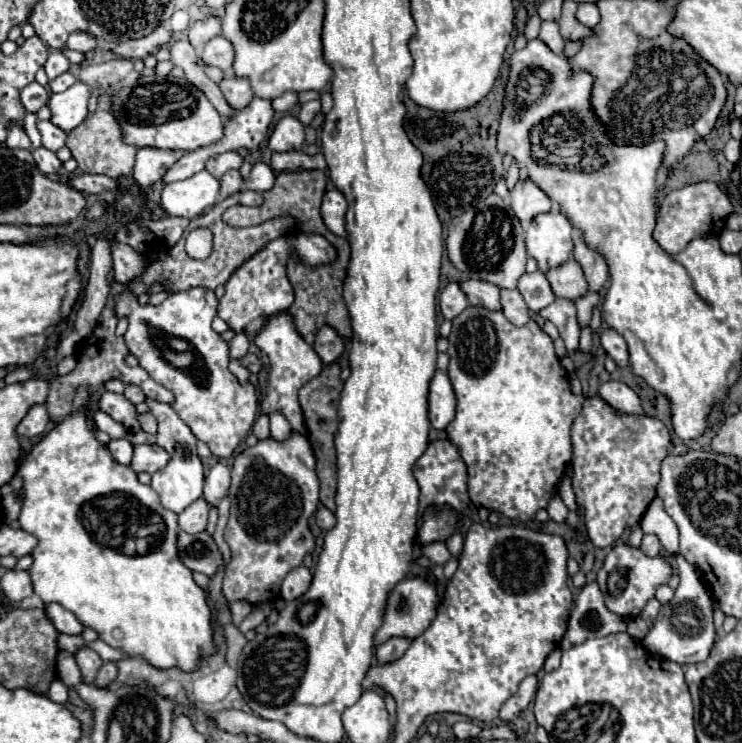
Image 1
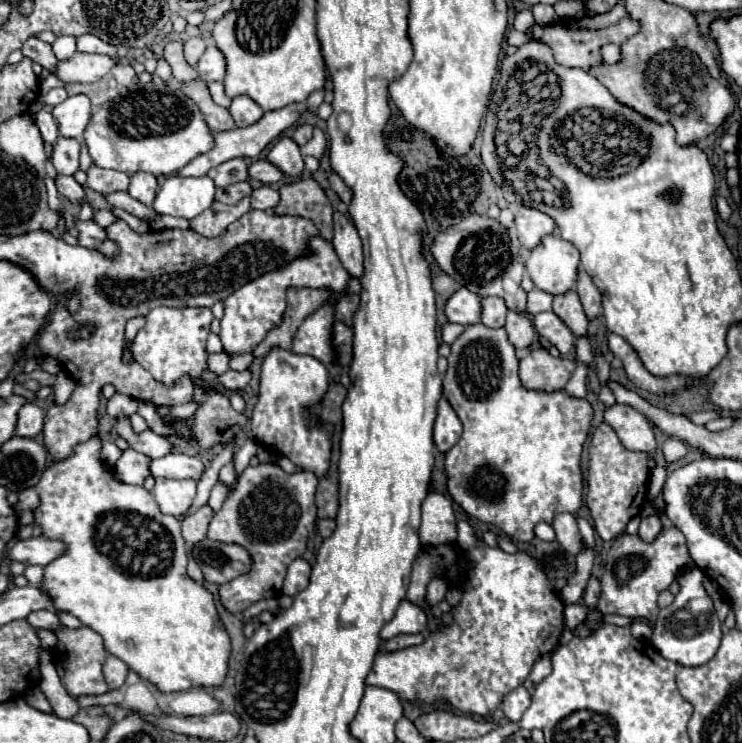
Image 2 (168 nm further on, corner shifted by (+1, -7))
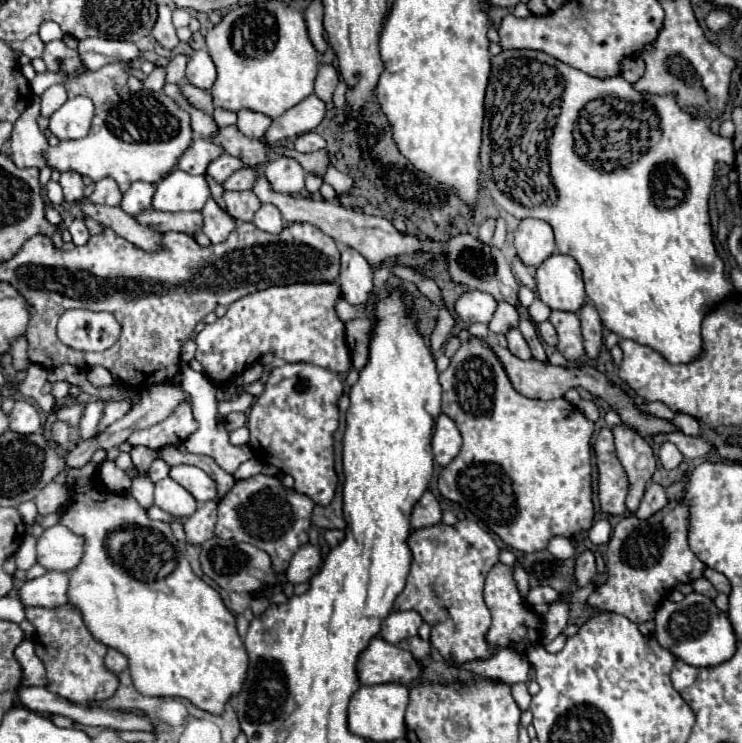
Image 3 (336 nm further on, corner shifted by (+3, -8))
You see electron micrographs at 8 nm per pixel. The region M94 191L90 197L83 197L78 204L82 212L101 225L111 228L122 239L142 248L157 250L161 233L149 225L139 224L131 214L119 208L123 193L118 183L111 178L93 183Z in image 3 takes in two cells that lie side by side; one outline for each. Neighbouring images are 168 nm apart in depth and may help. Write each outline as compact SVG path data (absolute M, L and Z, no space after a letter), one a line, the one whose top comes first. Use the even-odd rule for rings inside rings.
M111 178L98 180L93 183L94 191L90 194L89 200L94 204L105 204L107 206L119 207L123 198L118 183Z
M83 197L78 202L82 212L93 218L101 225L111 228L122 239L142 248L143 250L157 250L161 233L149 225L139 224L131 214L124 212L122 208L107 206L105 204L94 204L89 197Z

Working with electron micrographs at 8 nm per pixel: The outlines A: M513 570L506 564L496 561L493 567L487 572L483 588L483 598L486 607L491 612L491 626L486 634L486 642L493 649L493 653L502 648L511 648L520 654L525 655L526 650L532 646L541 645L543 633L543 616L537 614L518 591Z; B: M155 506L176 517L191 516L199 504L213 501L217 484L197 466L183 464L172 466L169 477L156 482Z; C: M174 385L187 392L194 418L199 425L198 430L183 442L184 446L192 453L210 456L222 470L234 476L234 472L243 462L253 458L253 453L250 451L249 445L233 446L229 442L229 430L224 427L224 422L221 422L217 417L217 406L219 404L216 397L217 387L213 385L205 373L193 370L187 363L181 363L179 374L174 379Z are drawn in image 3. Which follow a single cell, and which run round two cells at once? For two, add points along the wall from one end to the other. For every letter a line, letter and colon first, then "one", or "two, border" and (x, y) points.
A: one
B: two, border (169, 477), (177, 481), (193, 497), (198, 505)
C: one

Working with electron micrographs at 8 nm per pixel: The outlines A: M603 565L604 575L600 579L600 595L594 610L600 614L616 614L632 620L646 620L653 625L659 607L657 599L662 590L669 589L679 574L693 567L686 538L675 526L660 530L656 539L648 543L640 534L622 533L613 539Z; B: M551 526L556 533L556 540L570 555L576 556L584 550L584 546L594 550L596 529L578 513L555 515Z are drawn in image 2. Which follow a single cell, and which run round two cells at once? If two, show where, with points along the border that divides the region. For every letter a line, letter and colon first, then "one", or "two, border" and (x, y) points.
A: one
B: two, border (574, 514), (577, 530), (585, 545)

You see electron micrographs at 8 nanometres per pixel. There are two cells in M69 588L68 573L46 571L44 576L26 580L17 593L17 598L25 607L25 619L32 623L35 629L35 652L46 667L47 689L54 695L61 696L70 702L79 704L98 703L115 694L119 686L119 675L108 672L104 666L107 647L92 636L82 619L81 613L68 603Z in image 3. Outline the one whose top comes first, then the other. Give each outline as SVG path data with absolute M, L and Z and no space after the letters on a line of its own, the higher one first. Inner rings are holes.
M46 571L44 576L24 581L16 595L24 607L55 609L68 603L68 588L68 573Z
M69 603L61 608L48 609L40 607L25 607L25 619L32 623L35 629L35 652L46 667L47 689L54 695L61 696L70 702L79 704L98 703L115 694L119 686L119 675L108 672L104 666L107 647L92 636L82 619L81 613Z

